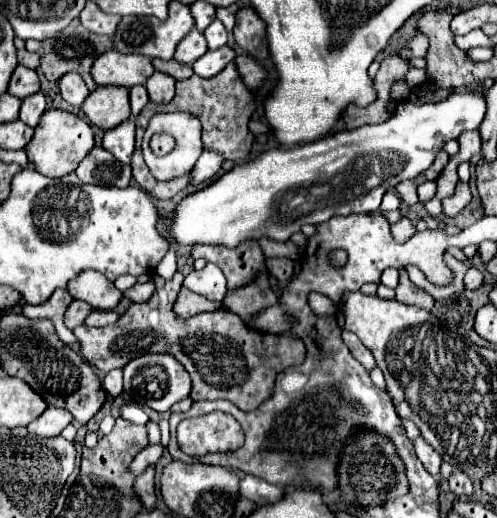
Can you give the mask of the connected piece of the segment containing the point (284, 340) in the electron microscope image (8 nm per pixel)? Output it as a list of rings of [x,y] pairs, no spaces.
[[[177,270],[171,280],[163,280],[159,274],[153,276],[155,292],[143,304],[131,304],[127,312],[107,328],[87,328],[85,324],[73,330],[81,342],[81,356],[107,374],[113,368],[123,368],[131,358],[143,354],[171,354],[183,364],[191,376],[193,402],[197,400],[229,400],[243,412],[259,408],[265,398],[271,398],[275,378],[287,366],[301,364],[305,360],[305,344],[289,334],[267,334],[249,328],[231,310],[219,308],[213,312],[197,314],[189,320],[181,320],[173,314],[173,302],[179,296],[183,274]]]

